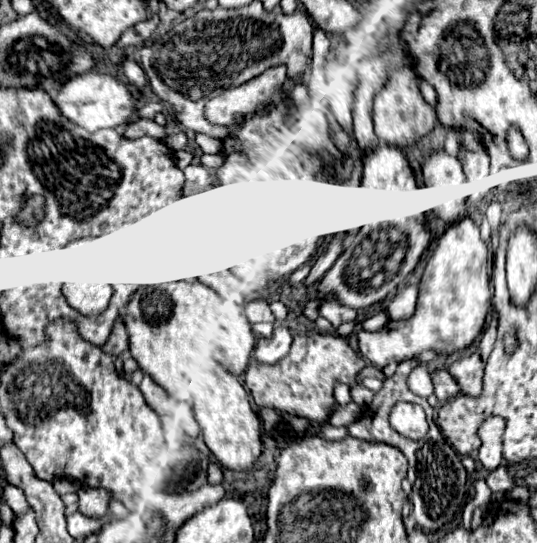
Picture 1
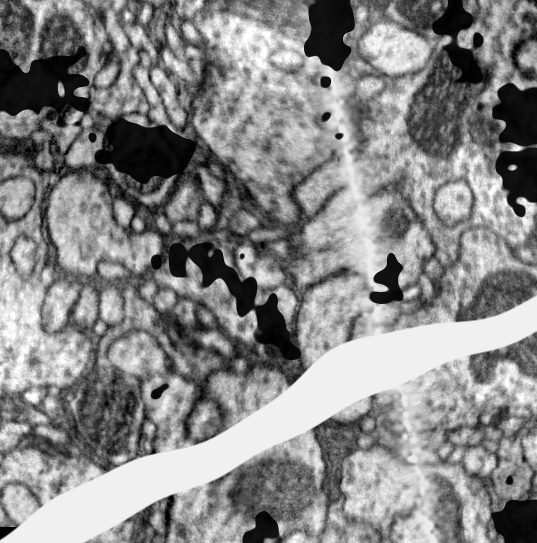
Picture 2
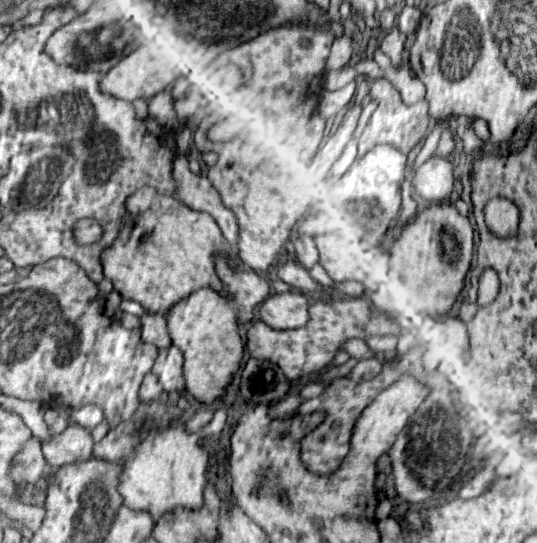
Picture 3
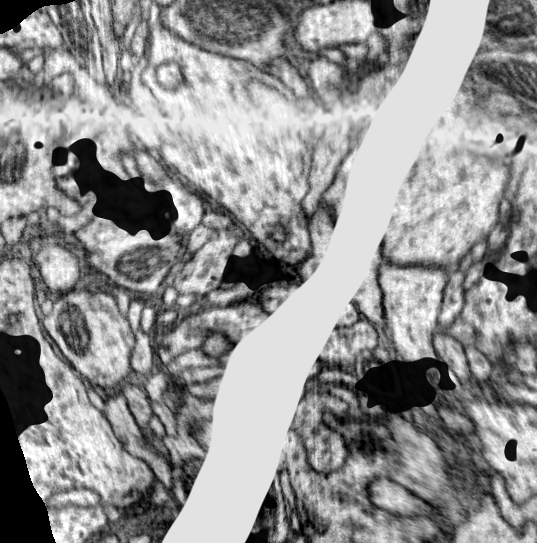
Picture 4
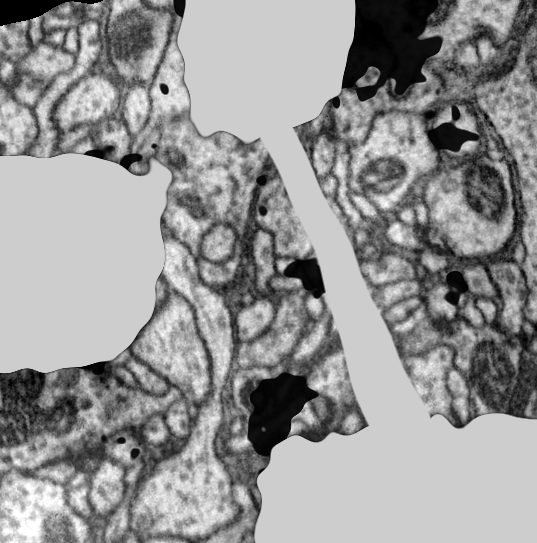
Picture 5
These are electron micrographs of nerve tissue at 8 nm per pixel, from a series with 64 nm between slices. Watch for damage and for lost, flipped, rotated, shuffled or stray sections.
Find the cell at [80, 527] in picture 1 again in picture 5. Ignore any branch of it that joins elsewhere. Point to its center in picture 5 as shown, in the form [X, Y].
[108, 481]

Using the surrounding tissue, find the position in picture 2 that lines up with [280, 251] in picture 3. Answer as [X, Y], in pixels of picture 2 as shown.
[251, 204]

